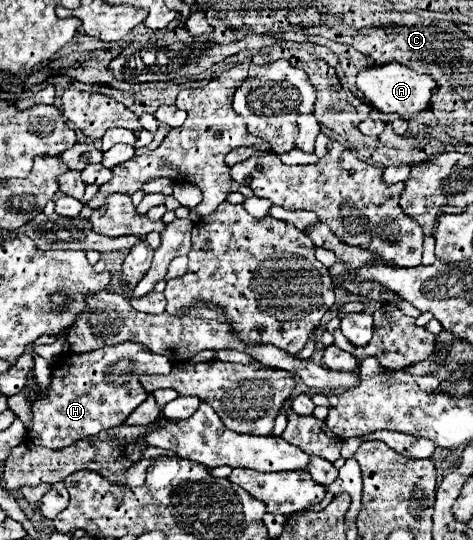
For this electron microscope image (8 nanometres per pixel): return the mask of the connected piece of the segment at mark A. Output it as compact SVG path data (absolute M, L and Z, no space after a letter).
M388 63L388 65L374 65L366 67L356 77L358 89L364 93L364 97L382 113L398 113L404 121L410 121L416 117L416 113L430 107L430 97L436 87L434 79L430 75L420 75L400 63Z

